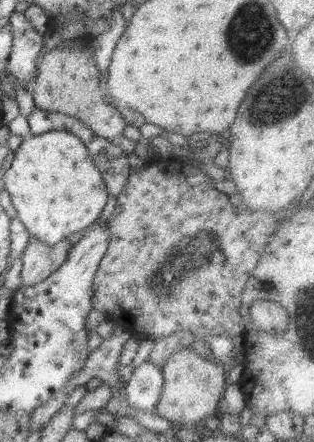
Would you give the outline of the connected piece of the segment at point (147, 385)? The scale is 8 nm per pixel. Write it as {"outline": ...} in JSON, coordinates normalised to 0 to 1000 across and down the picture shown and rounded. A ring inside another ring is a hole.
{"outline":[[[465,814],[424,835],[414,860],[398,867],[401,898],[424,925],[490,934],[516,889],[522,855],[510,835]]]}

